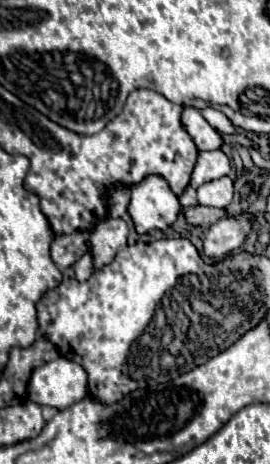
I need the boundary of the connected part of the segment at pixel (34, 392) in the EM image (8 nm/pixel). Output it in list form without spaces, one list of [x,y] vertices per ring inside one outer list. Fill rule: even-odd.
[[[65,357],[53,359],[35,373],[29,381],[29,399],[55,409],[71,407],[87,395],[87,371]]]

